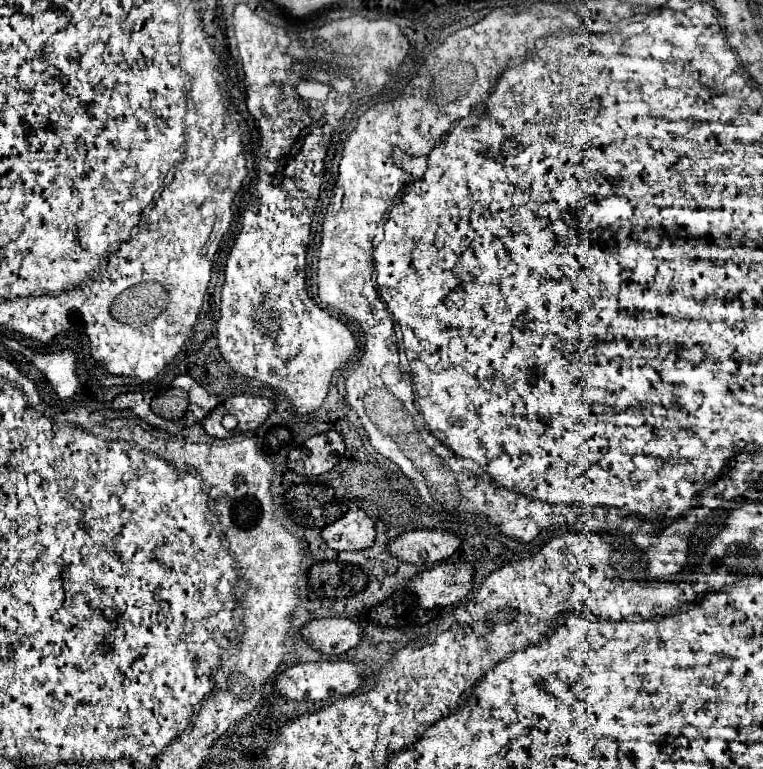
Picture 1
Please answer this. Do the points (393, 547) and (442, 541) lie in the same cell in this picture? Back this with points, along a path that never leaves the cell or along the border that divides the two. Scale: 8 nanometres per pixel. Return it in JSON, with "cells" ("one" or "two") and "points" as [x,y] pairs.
{"cells":"one","points":[[425,538]]}

